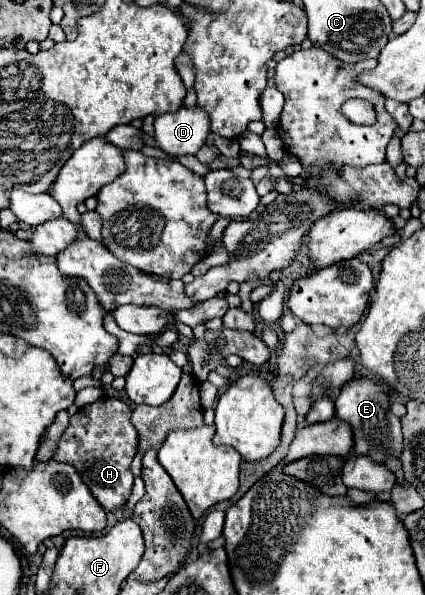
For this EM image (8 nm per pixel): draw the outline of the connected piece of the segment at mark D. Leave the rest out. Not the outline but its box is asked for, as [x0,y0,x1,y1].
[154,106,210,156]

